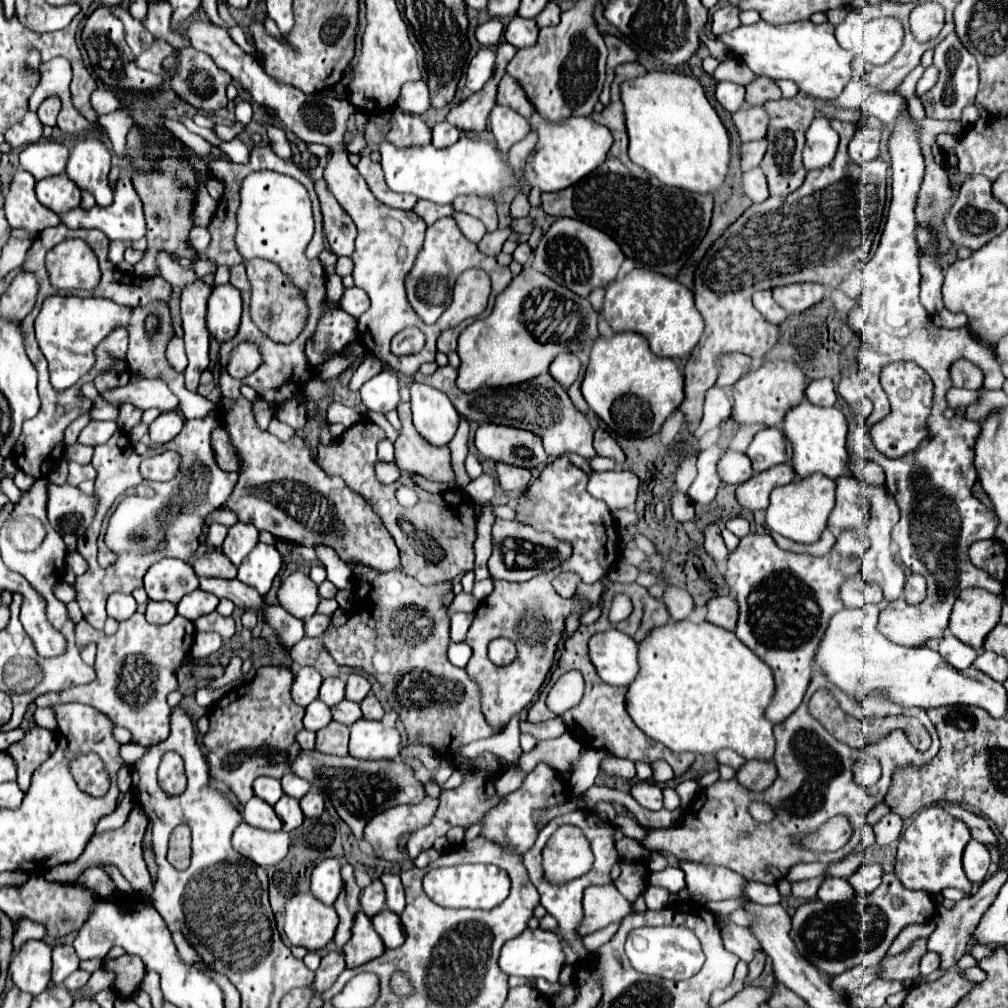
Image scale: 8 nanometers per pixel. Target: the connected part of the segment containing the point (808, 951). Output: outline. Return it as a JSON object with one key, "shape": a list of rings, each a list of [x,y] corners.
{"shape":[[[889,872],[883,876],[881,886],[867,896],[853,896],[847,902],[825,904],[821,900],[805,902],[791,916],[791,940],[799,954],[811,962],[821,974],[833,978],[853,966],[877,966],[887,954],[897,934],[909,924],[929,922],[935,914],[933,896],[925,890],[909,890],[899,878]]]}

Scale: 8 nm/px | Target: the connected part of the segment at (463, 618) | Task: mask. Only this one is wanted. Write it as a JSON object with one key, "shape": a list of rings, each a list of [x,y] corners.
{"shape":[[[453,614],[451,616],[451,642],[463,642],[465,634],[473,622],[473,614]]]}

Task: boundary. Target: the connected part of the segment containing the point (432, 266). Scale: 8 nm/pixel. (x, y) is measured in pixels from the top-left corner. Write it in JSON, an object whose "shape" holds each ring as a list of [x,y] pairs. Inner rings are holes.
{"shape":[[[441,218],[433,226],[429,226],[423,248],[419,250],[411,272],[405,276],[407,300],[425,324],[435,324],[437,318],[445,312],[445,308],[451,304],[451,292],[453,292],[457,278],[469,268],[481,268],[487,274],[493,274],[497,268],[497,278],[493,278],[493,292],[495,294],[501,294],[509,286],[509,282],[513,280],[511,270],[495,264],[495,258],[481,254],[477,250],[477,244],[469,242],[461,234],[461,230],[457,228],[453,218]],[[447,300],[449,300],[449,304],[447,304]]]}

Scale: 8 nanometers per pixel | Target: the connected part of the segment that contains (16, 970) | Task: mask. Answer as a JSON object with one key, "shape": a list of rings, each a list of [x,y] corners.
{"shape":[[[43,940],[27,942],[11,960],[11,978],[15,986],[31,996],[41,994],[51,982],[51,946]]]}

